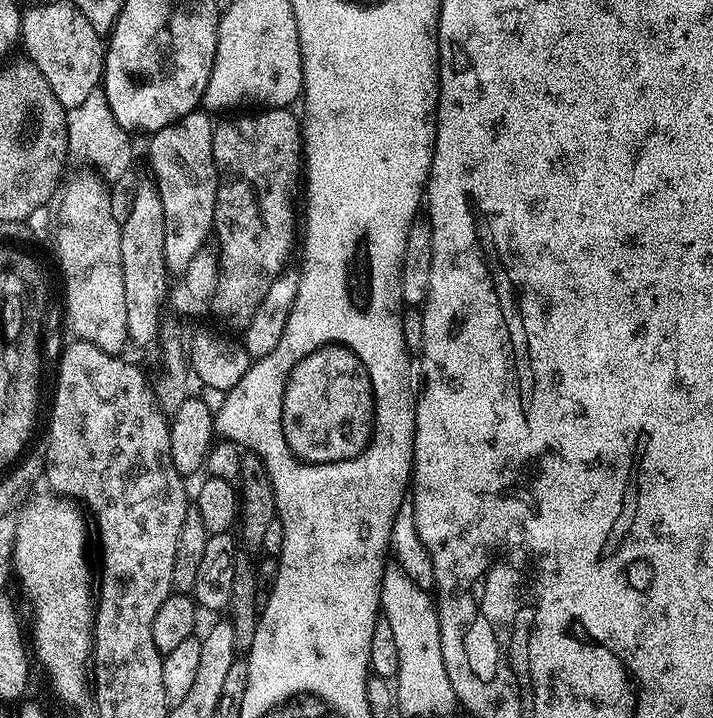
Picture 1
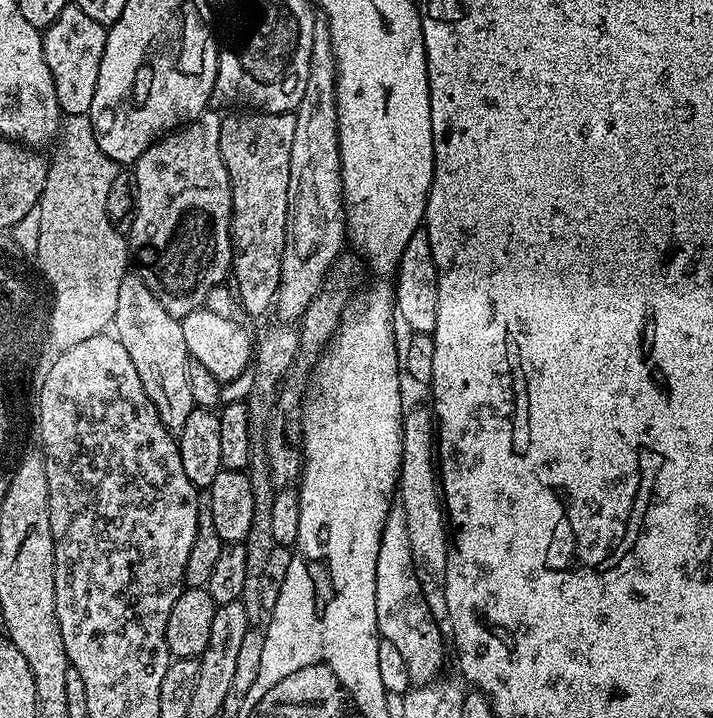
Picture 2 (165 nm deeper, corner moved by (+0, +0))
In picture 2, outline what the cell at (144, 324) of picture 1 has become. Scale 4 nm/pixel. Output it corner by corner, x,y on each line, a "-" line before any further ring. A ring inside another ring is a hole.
128,274
118,289
118,308
111,327
116,339
126,346
126,354
130,354
134,361
134,370
138,370
138,378
142,378
150,402
154,402
158,418
162,418
169,432
180,433
194,407
187,374
190,357
181,321
170,315
158,298
154,298
143,278

